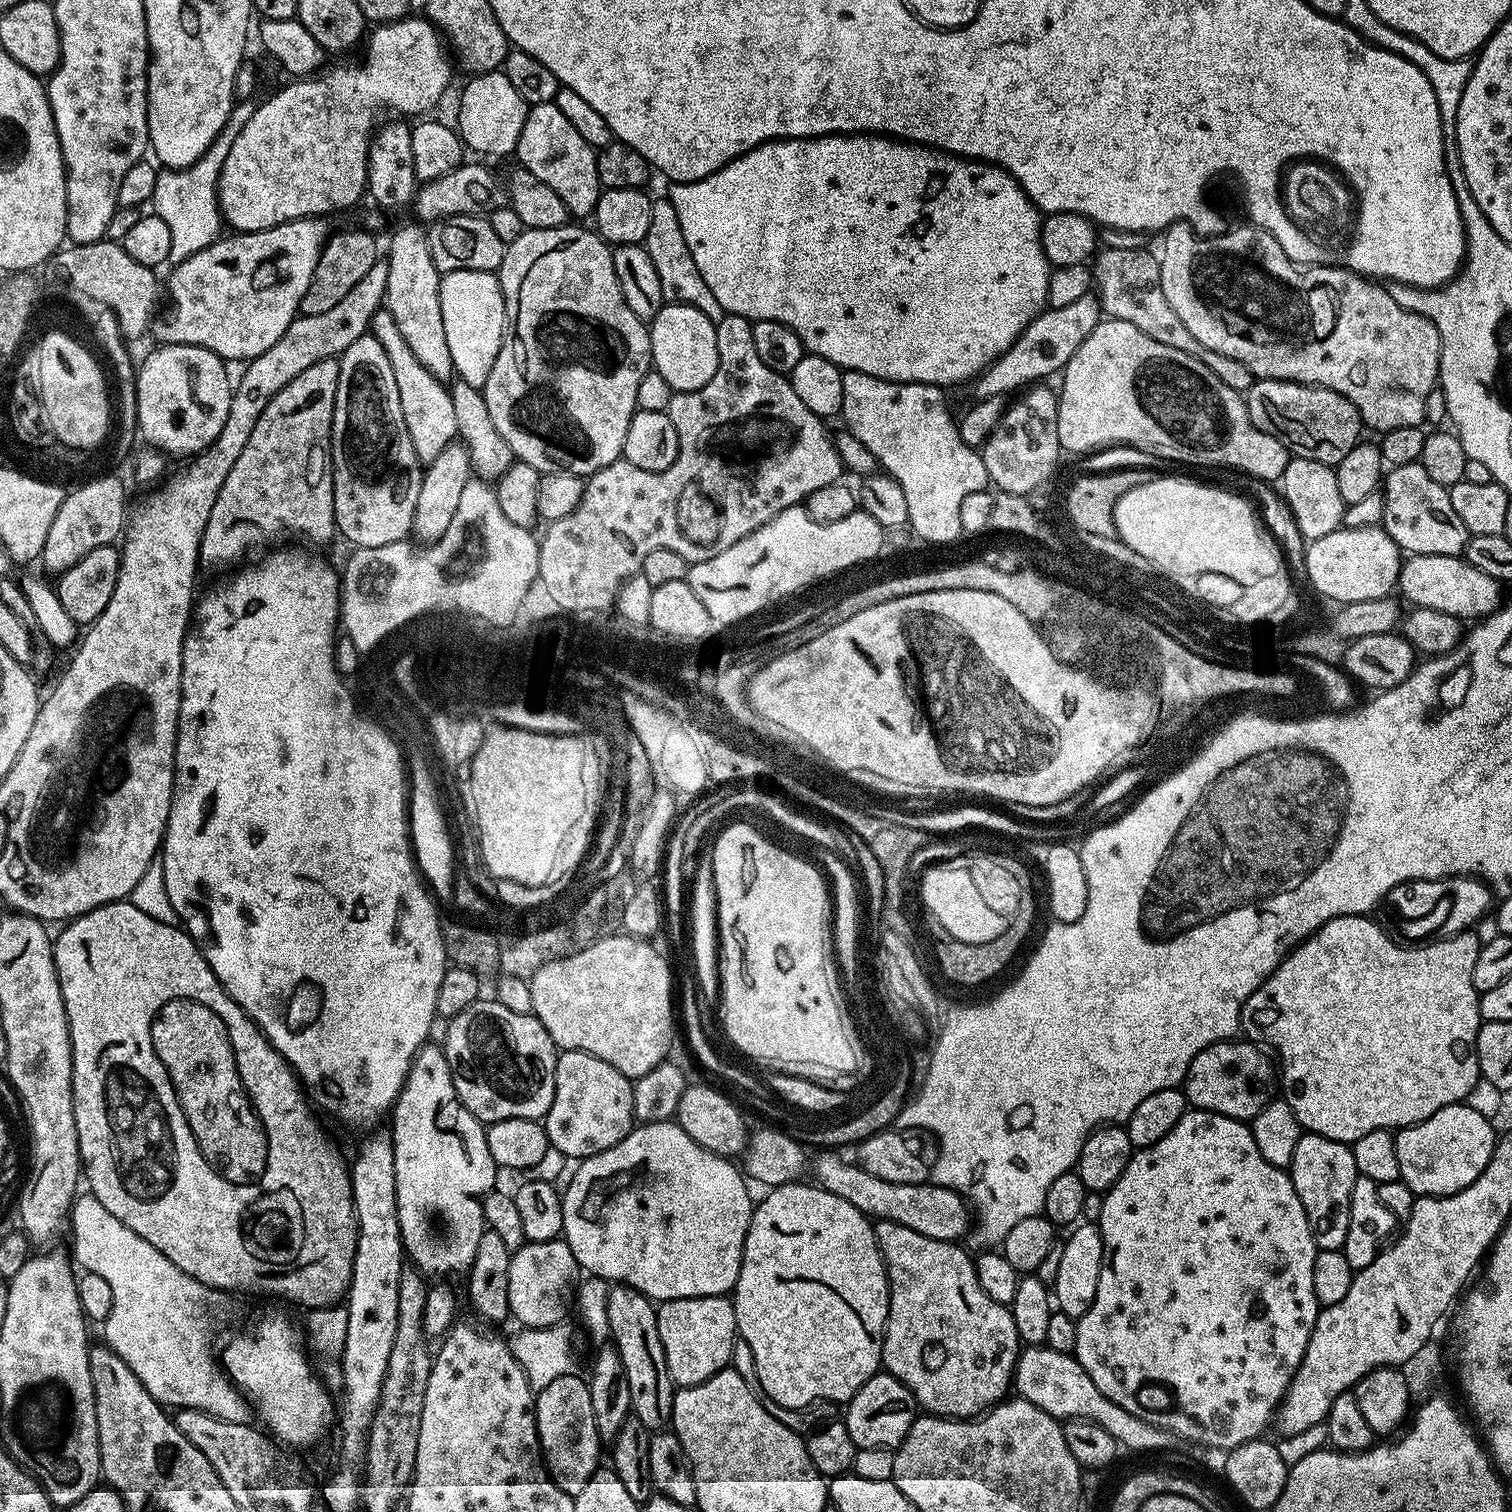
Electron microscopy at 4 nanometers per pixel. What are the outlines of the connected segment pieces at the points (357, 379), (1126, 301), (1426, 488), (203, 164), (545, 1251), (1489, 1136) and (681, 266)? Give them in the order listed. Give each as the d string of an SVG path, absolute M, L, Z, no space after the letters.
M369 334L358 338L358 342L354 342L338 359L340 373L332 419L332 485L334 486L334 514L339 535L344 535L356 548L385 546L399 540L408 540L414 520L414 506L418 506L422 465L418 456L414 454L414 442L410 442L410 433L406 431L406 418L402 418L402 401L398 398L398 386L394 382L394 370L390 366L390 358L386 358L386 350L382 350L382 342L378 342L378 338Z
M1101 247L1094 257L1094 288L1100 297L1100 306L1105 317L1122 322L1130 322L1130 326L1138 326L1142 334L1150 334L1154 342L1162 342L1162 346L1174 346L1174 350L1182 350L1182 354L1190 354L1198 358L1226 386L1236 392L1247 393L1254 383L1254 377L1242 362L1234 362L1234 358L1226 354L1218 354L1215 350L1206 350L1186 325L1182 318L1174 314L1170 302L1162 294L1160 281L1160 261L1155 251L1147 252L1144 248L1104 248Z
M1420 463L1407 464L1391 469L1383 477L1382 491L1384 493L1382 527L1385 532L1390 534L1390 538L1394 538L1394 542L1401 550L1413 556L1433 556L1434 554L1460 556L1463 553L1465 546L1468 544L1470 533L1466 530L1462 518L1458 518L1458 513L1454 511L1454 502L1450 502L1448 488L1434 482L1434 478L1430 478L1430 474L1426 474L1426 470Z
M228 120L210 150L206 150L198 162L188 168L164 168L156 173L150 208L170 229L168 259L173 265L182 263L190 258L190 254L198 254L198 250L206 250L206 246L221 239L222 217L216 197L216 183L222 174L222 162L226 162L226 154L230 154L230 146L234 146L234 138L238 138L238 134L242 134L242 128L236 128L236 124Z
M562 1238L547 1240L546 1242L534 1242L529 1240L521 1248L515 1249L509 1258L509 1310L511 1319L516 1319L518 1325L527 1328L552 1328L563 1325L564 1315L574 1304L577 1295L578 1281L581 1279L582 1269L574 1258L574 1250Z
M1467 1102L1451 1104L1417 1124L1399 1129L1395 1133L1396 1149L1398 1150L1398 1170L1400 1179L1417 1196L1449 1196L1474 1182L1482 1170L1486 1170L1486 1162L1496 1149L1498 1132L1492 1129L1493 1121L1489 1117L1478 1114Z
M667 198L653 199L650 210L650 230L646 234L642 247L650 254L650 262L654 262L654 270L658 270L658 282L662 282L662 294L667 303L694 306L698 310L702 310L702 314L706 314L706 318L710 318L714 322L721 320L726 315L724 307L710 291L710 286L706 286L702 274L698 274L698 266L694 266L690 246L686 246L686 238L682 238L682 226L678 223L678 210L674 210L671 200Z

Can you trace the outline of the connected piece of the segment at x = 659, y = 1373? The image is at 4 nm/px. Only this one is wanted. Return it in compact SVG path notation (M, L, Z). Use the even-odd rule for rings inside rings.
M617 1283L609 1290L606 1312L609 1314L611 1343L622 1358L622 1366L630 1382L630 1398L635 1419L640 1420L649 1430L667 1429L672 1422L674 1385L666 1366L662 1338L658 1338L658 1322L653 1301L643 1296L637 1288Z

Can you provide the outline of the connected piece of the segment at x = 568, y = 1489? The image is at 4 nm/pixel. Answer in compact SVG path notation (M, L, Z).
M580 1374L556 1378L535 1397L536 1429L540 1435L540 1450L552 1481L573 1498L590 1482L598 1470L596 1459L602 1445L594 1426L594 1406L590 1406L588 1381Z

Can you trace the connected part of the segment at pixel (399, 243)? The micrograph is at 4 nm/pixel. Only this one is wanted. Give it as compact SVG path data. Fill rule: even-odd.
M420 222L411 223L398 225L388 240L388 273L383 307L394 318L394 326L398 326L398 334L406 338L406 346L410 346L414 358L418 358L418 362L422 362L422 366L426 366L434 378L448 382L454 376L454 362L450 358L446 330L442 327L442 273L434 266L425 225Z

